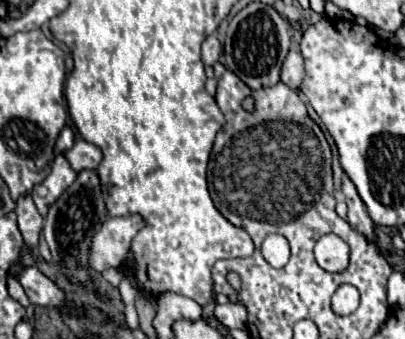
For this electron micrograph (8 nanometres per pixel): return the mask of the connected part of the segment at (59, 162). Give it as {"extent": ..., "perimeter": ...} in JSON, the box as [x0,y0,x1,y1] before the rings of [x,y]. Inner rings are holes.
{"extent":[30,153,78,215],"perimeter":[[[64,153],[56,155],[56,159],[54,159],[54,163],[52,163],[50,175],[48,175],[40,185],[36,185],[36,187],[30,191],[30,197],[34,199],[36,209],[38,209],[42,215],[46,215],[46,213],[48,213],[48,207],[64,193],[64,189],[66,189],[68,185],[74,183],[76,175],[78,175],[78,173],[70,167],[70,163],[68,163],[68,159],[64,157]]]}

